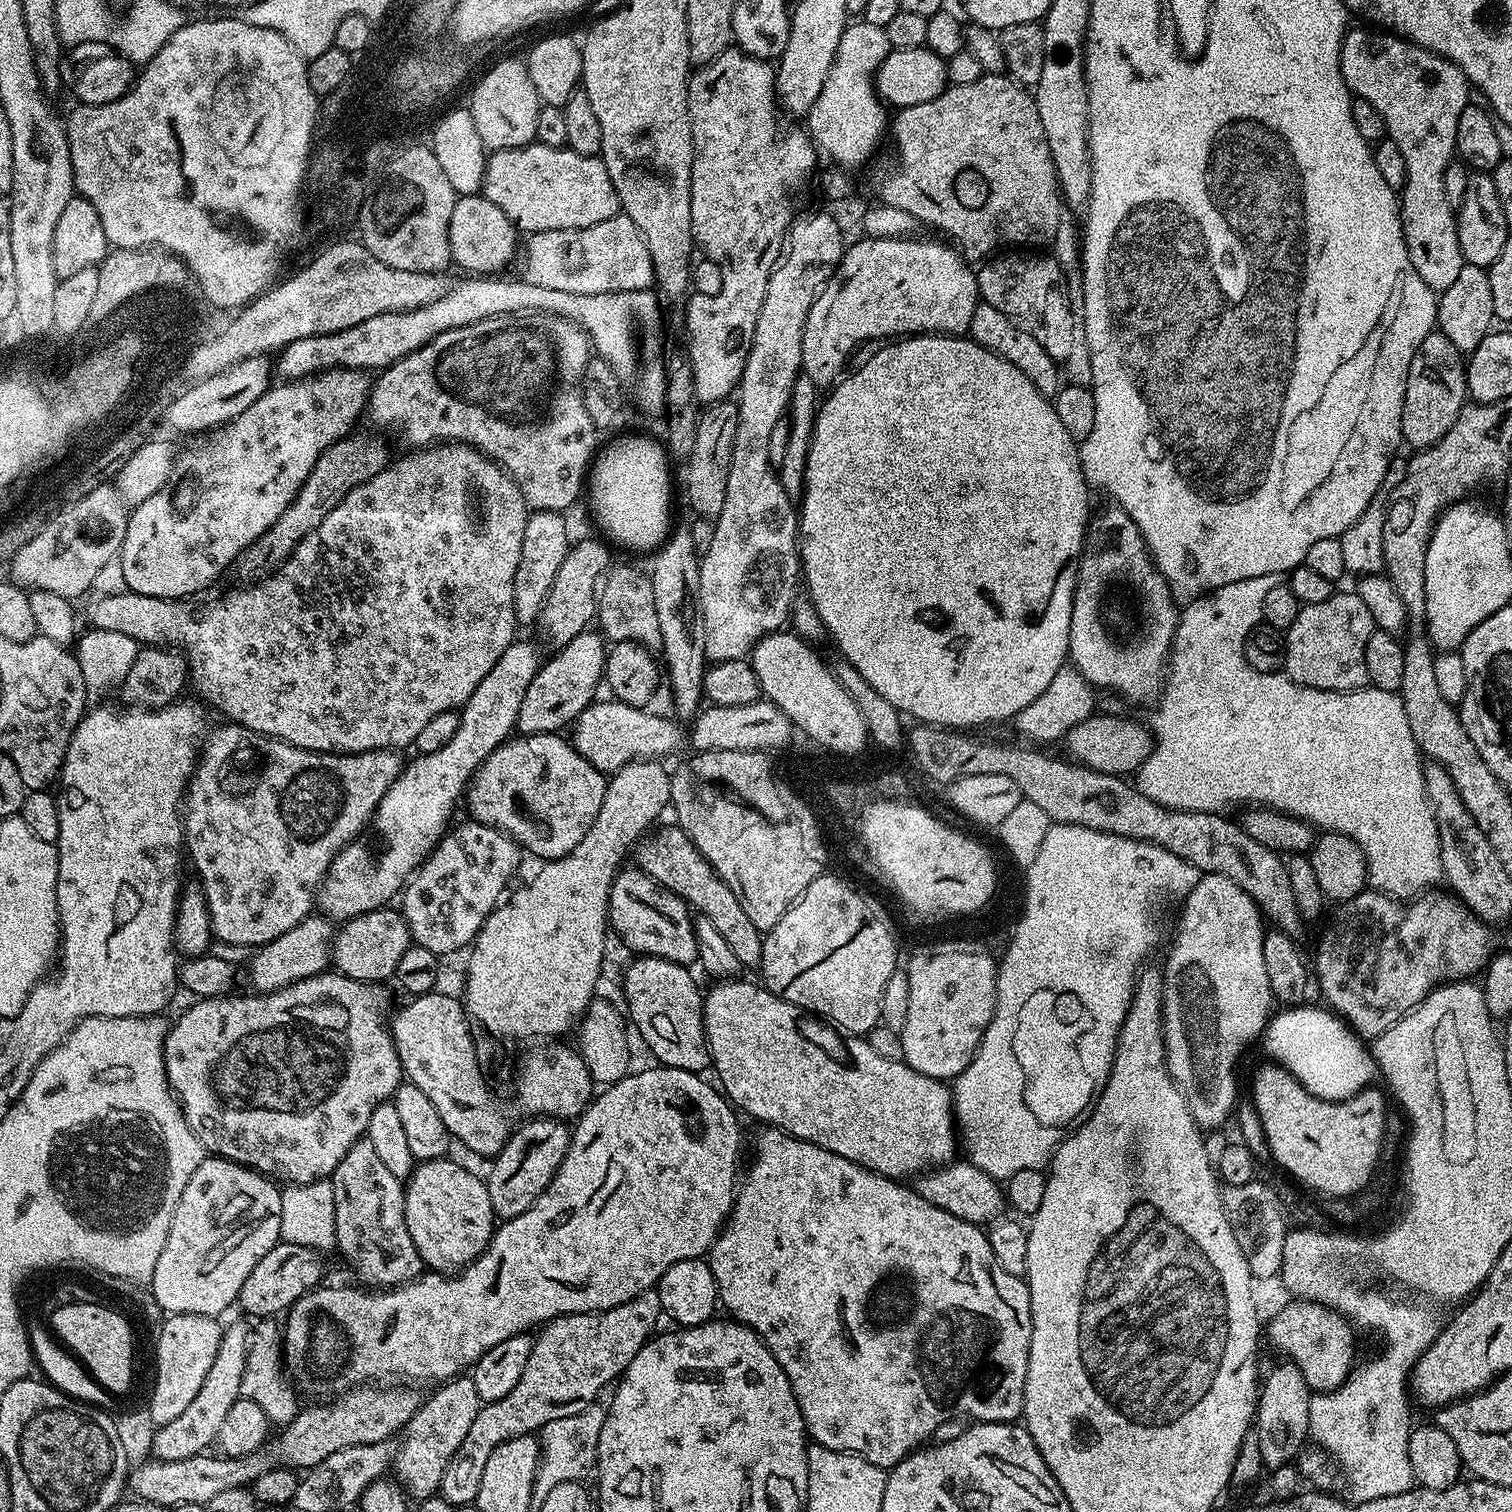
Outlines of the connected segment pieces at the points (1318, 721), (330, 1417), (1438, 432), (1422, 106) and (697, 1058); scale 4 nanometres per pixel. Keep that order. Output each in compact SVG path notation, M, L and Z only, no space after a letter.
M1262 574L1262 578L1242 578L1242 582L1230 582L1230 586L1206 592L1198 599L1187 601L1183 605L1176 622L1176 633L1172 639L1172 650L1166 665L1166 679L1158 696L1160 705L1156 708L1156 717L1153 718L1152 724L1150 723L1154 747L1146 762L1142 762L1142 766L1134 773L1134 787L1163 808L1182 812L1223 813L1228 810L1224 808L1230 807L1231 804L1263 806L1284 812L1287 816L1297 816L1324 832L1342 834L1353 840L1362 850L1368 863L1368 884L1375 891L1394 896L1401 902L1411 901L1441 883L1443 868L1439 852L1438 826L1435 825L1434 814L1428 804L1426 786L1423 784L1425 765L1422 763L1422 753L1414 742L1414 734L1410 734L1410 722L1406 722L1404 703L1400 701L1397 693L1378 690L1371 686L1360 688L1356 692L1327 692L1296 684L1283 671L1259 672L1251 668L1244 657L1244 643L1253 628L1264 619L1262 602L1266 599L1266 590L1274 590L1274 586L1281 583L1281 574Z
M361 1386L352 1391L343 1393L339 1398L331 1402L324 1402L321 1408L308 1408L297 1411L296 1417L283 1425L280 1437L269 1439L256 1452L245 1456L208 1456L209 1454L196 1455L182 1458L181 1461L164 1461L155 1458L147 1458L140 1465L133 1467L126 1477L126 1488L137 1500L148 1500L152 1504L159 1504L165 1509L171 1510L177 1504L205 1505L214 1498L214 1494L222 1494L222 1490L231 1488L243 1488L255 1485L259 1476L281 1466L293 1470L307 1470L313 1468L322 1458L342 1450L346 1446L355 1444L369 1444L370 1442L382 1442L392 1440L401 1430L407 1428L410 1418L420 1409L422 1396L412 1386Z
M1434 330L1418 346L1414 362L1410 362L1410 374L1406 378L1406 398L1402 402L1403 443L1412 450L1429 448L1437 444L1454 426L1458 414L1463 410L1468 395L1466 360L1461 351L1439 330Z
M1352 26L1344 33L1340 51L1340 73L1349 92L1366 98L1366 102L1370 102L1370 106L1374 106L1374 110L1382 114L1387 139L1392 140L1398 150L1402 150L1402 158L1406 162L1406 182L1399 202L1406 250L1410 254L1414 270L1418 270L1418 278L1422 278L1422 282L1426 282L1432 292L1441 294L1453 285L1465 264L1464 255L1458 246L1454 205L1446 198L1444 175L1457 155L1458 118L1469 104L1470 85L1464 71L1446 57L1387 30L1368 28Z
M637 955L632 958L624 972L624 1004L628 1007L626 1016L631 1027L640 1031L645 1046L660 1059L657 1061L663 1067L700 1074L703 1073L703 1068L707 1069L710 1064L708 1046L704 1039L704 1005L702 988L696 985L695 978L688 972L691 971L685 965L675 964L666 958Z

